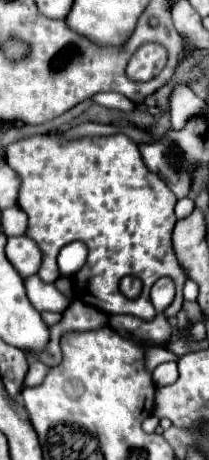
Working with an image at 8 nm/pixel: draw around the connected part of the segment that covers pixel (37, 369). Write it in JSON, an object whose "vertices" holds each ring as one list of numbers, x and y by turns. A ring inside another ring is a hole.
{"vertices":[[34,360,34,362,30,362,30,370,28,370,28,374,26,374,26,378,24,378,24,388,28,388,28,386,38,386,38,384,42,384,42,380,44,380,44,376,46,376,46,372,48,372,48,366,46,364,42,364,40,360]]}

